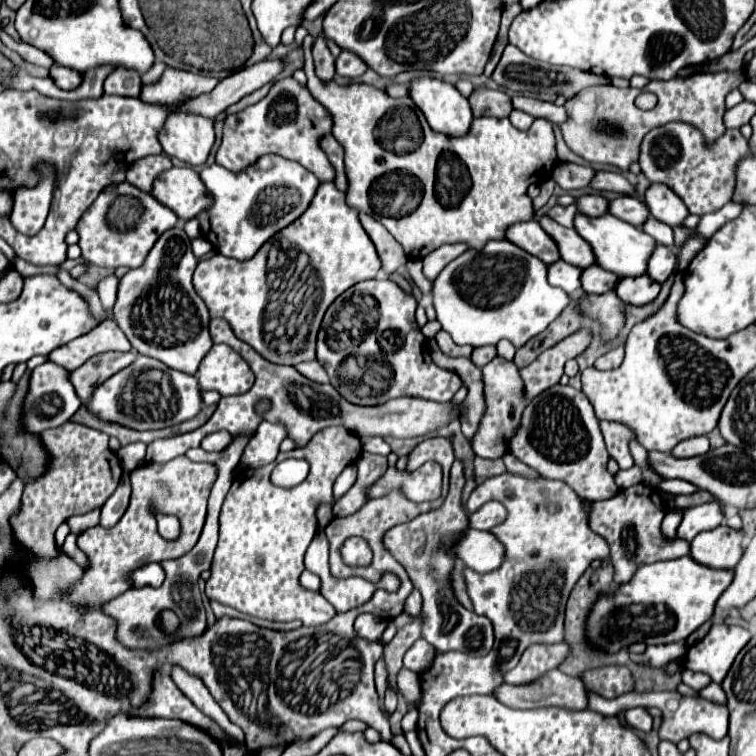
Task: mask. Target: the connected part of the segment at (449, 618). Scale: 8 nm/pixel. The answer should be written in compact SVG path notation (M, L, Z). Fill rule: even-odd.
M456 459L450 471L450 493L444 505L436 511L418 515L416 519L396 525L384 535L386 549L396 557L400 565L404 565L406 573L414 587L422 593L424 607L418 615L422 623L422 639L432 643L440 653L446 651L462 651L470 655L484 655L492 645L492 629L460 629L460 621L488 621L486 617L478 617L474 611L468 611L460 605L452 589L452 569L454 569L454 547L470 529L468 511L462 503L462 489L464 489L464 463Z

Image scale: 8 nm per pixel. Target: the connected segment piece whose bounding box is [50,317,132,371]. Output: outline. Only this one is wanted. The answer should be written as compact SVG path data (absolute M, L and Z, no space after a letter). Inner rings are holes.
M110 317L102 321L92 333L86 333L84 337L78 337L76 341L70 341L68 345L62 345L60 349L54 349L50 353L50 359L66 369L76 369L90 357L104 353L104 351L130 351L130 343L126 335L120 331L116 321Z

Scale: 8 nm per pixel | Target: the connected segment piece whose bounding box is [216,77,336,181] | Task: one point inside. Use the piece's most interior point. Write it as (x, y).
(288, 121)

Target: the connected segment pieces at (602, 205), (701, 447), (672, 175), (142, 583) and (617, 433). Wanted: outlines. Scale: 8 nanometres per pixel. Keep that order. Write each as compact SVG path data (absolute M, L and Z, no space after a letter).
M584 195L576 201L580 213L588 215L588 217L602 217L604 213L608 213L608 199L602 195Z
M692 437L692 439L686 439L686 441L680 441L680 445L674 447L674 455L676 457L696 457L700 453L708 453L710 449L710 441L708 437Z
M666 123L644 137L638 163L648 181L666 183L676 195L680 195L690 213L702 217L706 213L720 211L728 201L732 201L732 189L736 187L736 163L740 163L740 159L748 153L748 141L742 137L740 129L726 129L714 145L704 145L702 133L692 125Z
M148 563L136 573L130 573L130 583L132 587L160 587L164 581L164 569L158 563Z
M600 421L600 429L606 441L606 449L618 461L618 465L622 469L634 467L634 459L630 453L630 441L636 439L636 433L630 433L628 425L620 425L616 421Z

